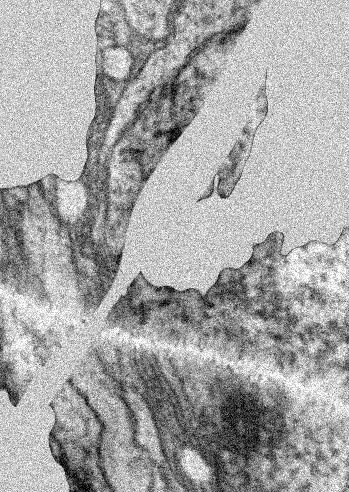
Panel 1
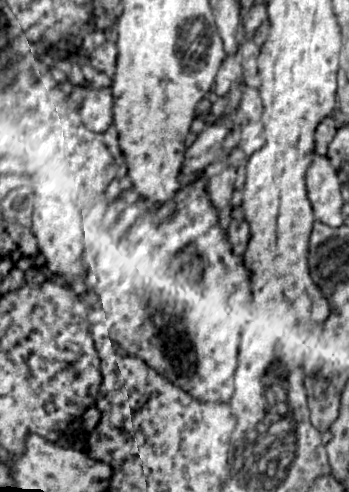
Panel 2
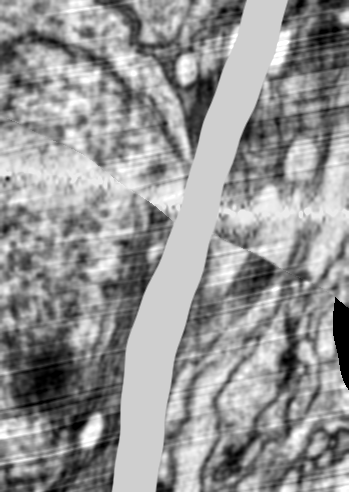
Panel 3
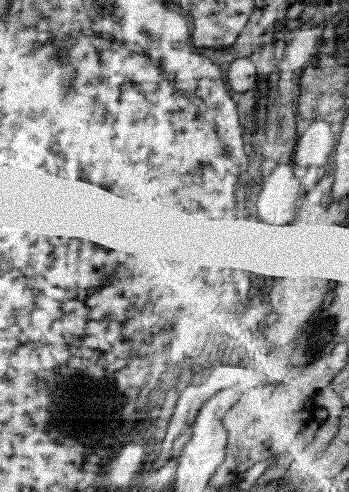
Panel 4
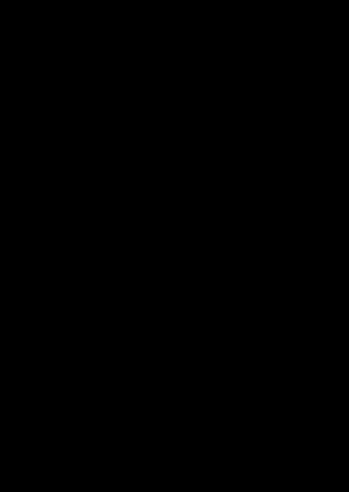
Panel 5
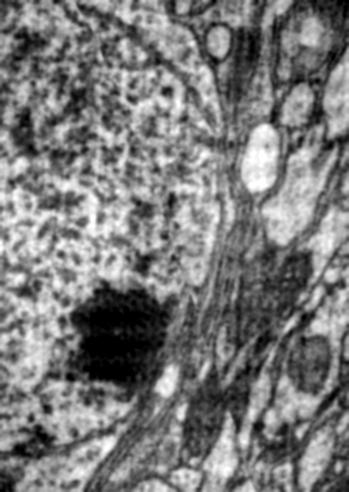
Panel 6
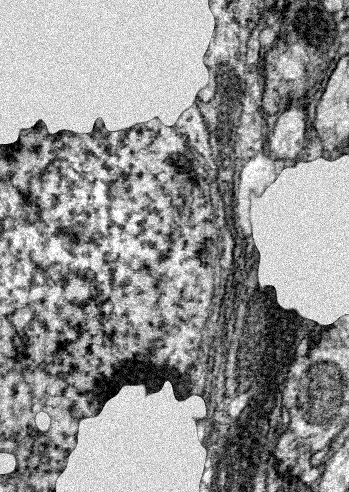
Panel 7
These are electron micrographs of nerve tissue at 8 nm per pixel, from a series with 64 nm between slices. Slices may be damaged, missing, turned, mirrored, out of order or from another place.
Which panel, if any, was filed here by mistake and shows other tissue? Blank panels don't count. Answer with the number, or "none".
2

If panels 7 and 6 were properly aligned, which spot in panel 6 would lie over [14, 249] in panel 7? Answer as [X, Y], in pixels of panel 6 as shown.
[6, 169]

